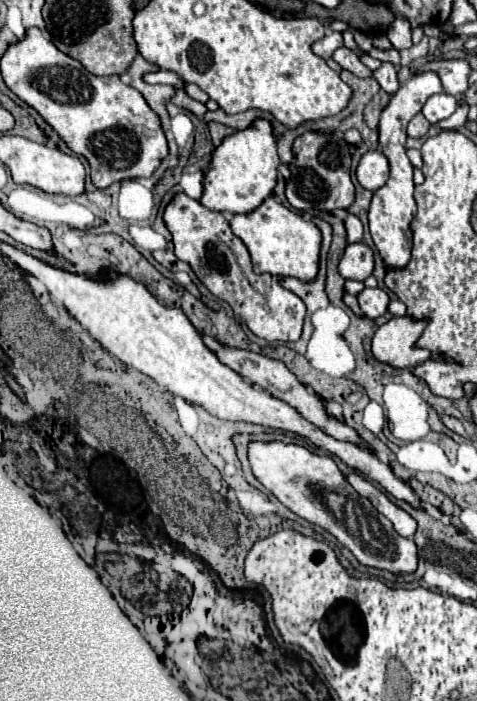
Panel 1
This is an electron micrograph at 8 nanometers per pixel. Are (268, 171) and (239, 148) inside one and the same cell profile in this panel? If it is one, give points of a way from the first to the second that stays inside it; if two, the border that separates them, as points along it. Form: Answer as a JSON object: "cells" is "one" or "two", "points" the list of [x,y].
{"cells":"one","points":[[251,166]]}

